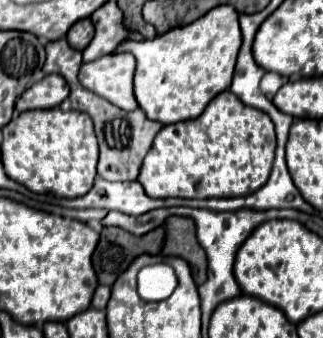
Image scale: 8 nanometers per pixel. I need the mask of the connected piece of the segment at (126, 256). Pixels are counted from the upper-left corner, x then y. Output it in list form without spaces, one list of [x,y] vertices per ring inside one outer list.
[[[101,227],[101,239],[93,253],[93,267],[99,283],[113,285],[119,273],[123,273],[123,269],[127,269],[137,255],[157,255],[163,245],[163,237],[163,227],[157,227],[141,237],[135,237],[119,227]]]

